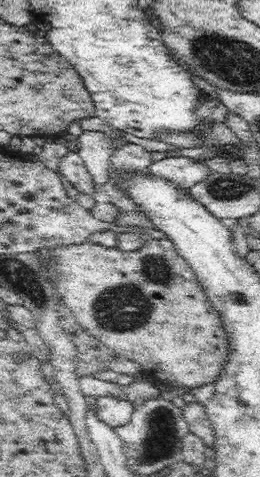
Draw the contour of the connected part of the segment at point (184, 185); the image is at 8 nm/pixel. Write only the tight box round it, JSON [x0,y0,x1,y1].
[148,156,211,191]

